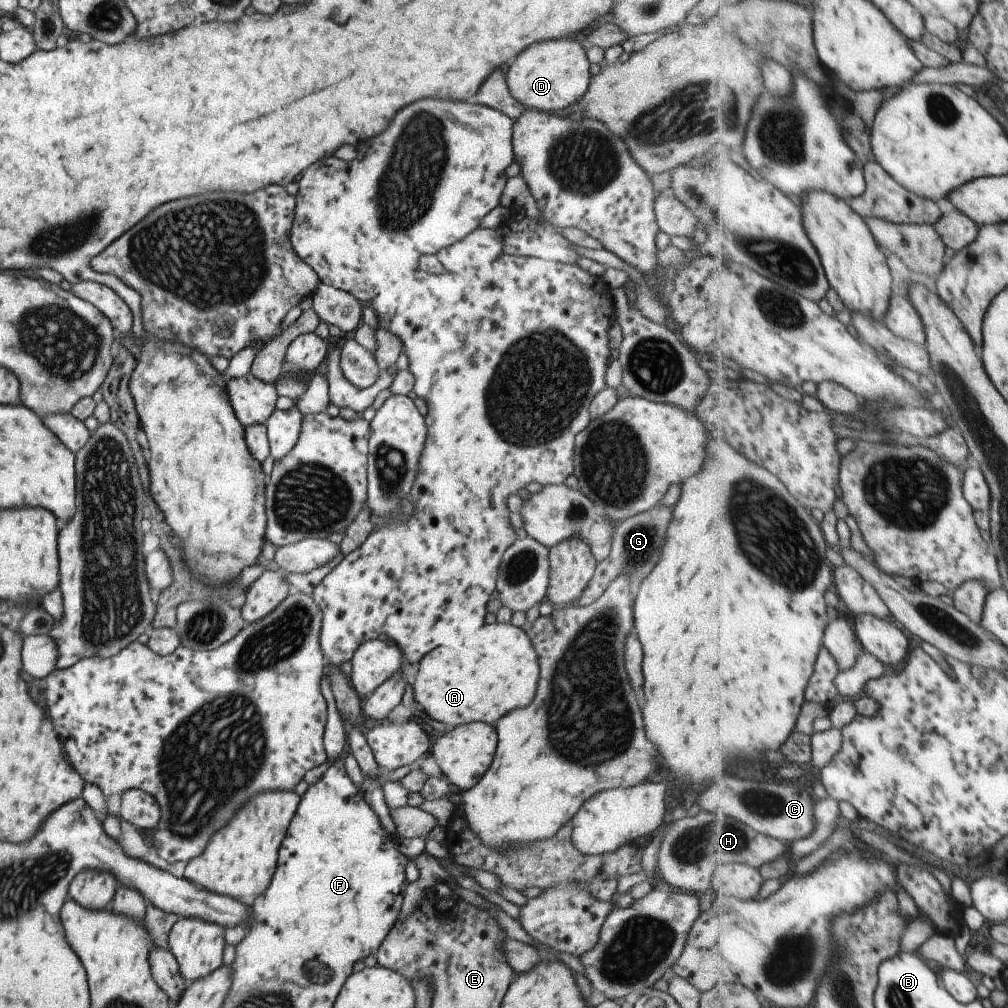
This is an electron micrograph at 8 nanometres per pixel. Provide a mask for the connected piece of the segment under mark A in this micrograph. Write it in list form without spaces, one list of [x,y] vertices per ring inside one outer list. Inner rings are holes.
[[[510,623],[489,628],[485,634],[487,646],[495,646],[489,654],[479,654],[475,644],[459,644],[457,650],[447,652],[439,646],[427,652],[419,662],[415,680],[411,685],[413,701],[432,720],[452,728],[471,722],[494,725],[509,710],[527,706],[533,700],[539,666],[537,654],[525,631]]]

